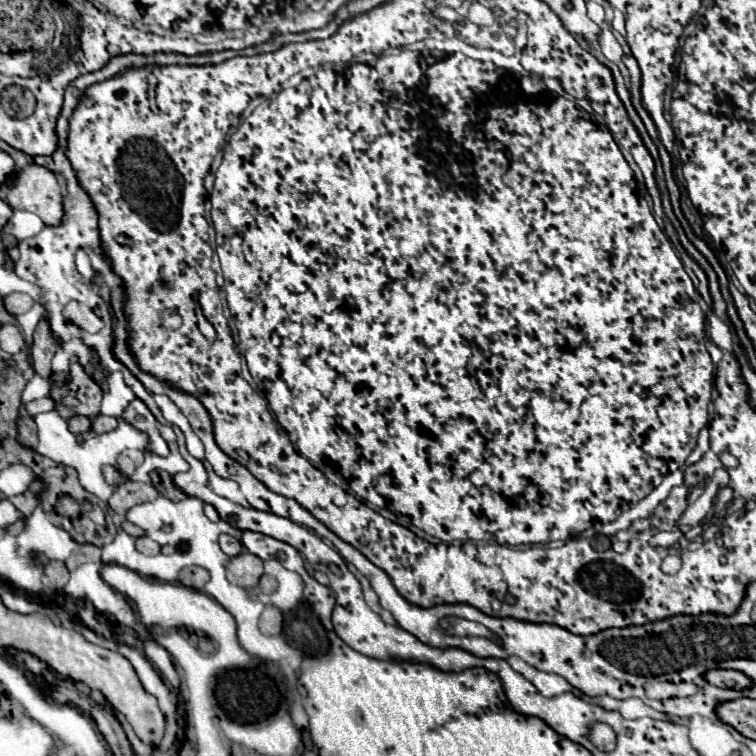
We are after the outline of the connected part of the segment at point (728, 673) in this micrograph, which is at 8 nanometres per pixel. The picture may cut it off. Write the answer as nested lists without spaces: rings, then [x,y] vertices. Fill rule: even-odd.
[[[709,670],[705,674],[705,680],[709,680],[713,686],[719,688],[733,688],[733,690],[751,688],[751,680],[747,680],[747,676],[743,676],[743,672],[737,670]]]

